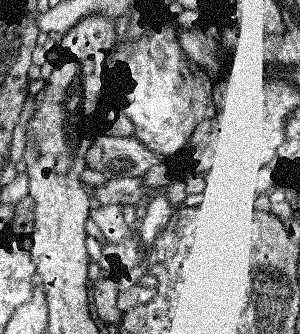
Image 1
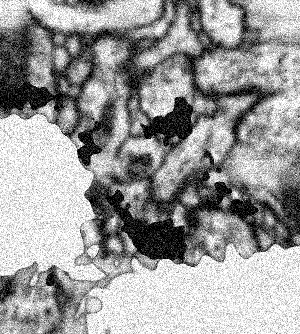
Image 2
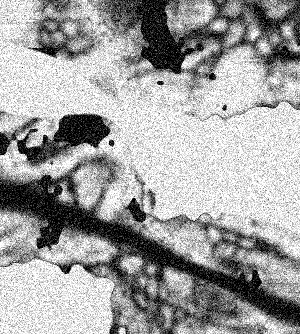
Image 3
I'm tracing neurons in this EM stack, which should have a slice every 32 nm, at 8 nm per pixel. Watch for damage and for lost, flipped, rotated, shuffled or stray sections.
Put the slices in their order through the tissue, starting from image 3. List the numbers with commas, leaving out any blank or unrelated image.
3, 1, 2

